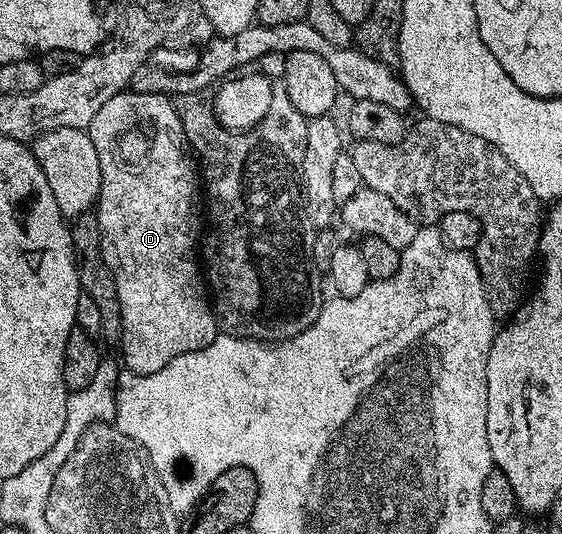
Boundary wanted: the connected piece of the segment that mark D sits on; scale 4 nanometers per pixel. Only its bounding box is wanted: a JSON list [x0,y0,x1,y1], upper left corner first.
[86,90,218,376]

